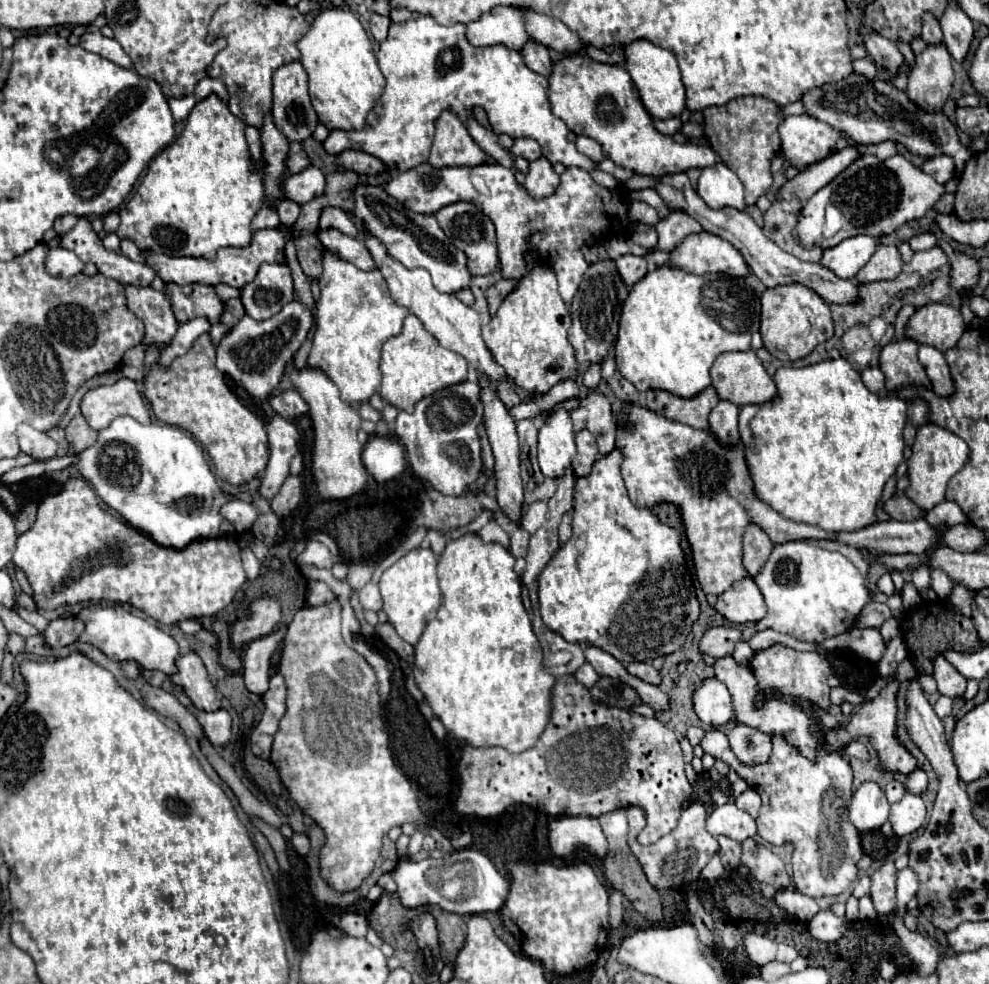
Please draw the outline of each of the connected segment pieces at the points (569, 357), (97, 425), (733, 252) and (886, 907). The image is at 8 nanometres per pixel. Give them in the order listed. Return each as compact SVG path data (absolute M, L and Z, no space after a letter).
M535 265L527 271L517 287L503 299L497 313L483 327L483 341L495 361L505 367L507 375L523 389L547 393L563 379L579 379L575 351L567 339L571 315L557 291L557 277L551 267Z
M121 377L113 385L87 391L81 401L81 413L93 429L105 429L119 415L131 415L143 425L151 423L151 415L139 393L139 385L127 377Z
M713 233L689 235L675 251L671 251L669 265L695 275L727 273L731 277L747 277L751 273L743 255L729 241Z
M891 861L877 869L871 877L871 897L879 915L895 909L895 877L897 869Z

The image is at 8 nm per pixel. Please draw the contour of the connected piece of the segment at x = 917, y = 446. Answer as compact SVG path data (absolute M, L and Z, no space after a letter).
M925 423L917 429L917 437L915 437L915 443L911 449L913 449L913 455L909 459L909 481L911 483L905 491L905 495L913 503L917 503L921 509L929 511L945 499L945 487L947 487L949 479L959 469L963 469L963 465L969 461L969 447L961 437L957 437L949 429L943 429L935 423Z

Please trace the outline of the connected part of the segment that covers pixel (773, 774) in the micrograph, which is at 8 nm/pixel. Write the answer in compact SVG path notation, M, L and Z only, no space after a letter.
M715 727L705 731L701 747L705 753L733 767L761 795L763 805L757 817L757 833L773 845L783 845L785 841L795 845L793 881L797 891L809 897L823 897L839 895L851 887L859 873L857 861L863 857L863 849L859 831L847 817L847 807L853 795L853 775L849 761L843 759L841 753L825 753L819 749L817 759L809 761L783 737L773 737L773 753L769 761L765 765L749 767L738 760L727 737Z

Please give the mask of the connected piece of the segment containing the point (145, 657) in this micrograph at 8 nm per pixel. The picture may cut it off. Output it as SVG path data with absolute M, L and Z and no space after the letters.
M91 605L83 607L77 617L85 621L85 633L79 637L79 641L97 645L109 657L121 661L133 659L145 669L157 669L167 675L173 675L177 671L175 669L175 659L179 655L177 641L171 635L163 633L159 627L151 625L147 619L135 615L129 605L111 605L111 607Z

